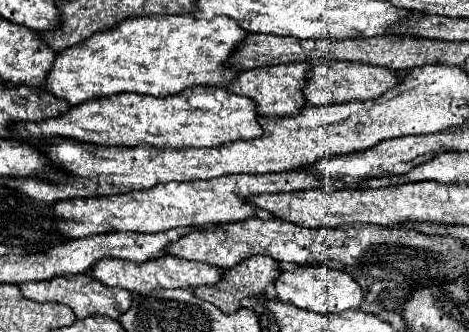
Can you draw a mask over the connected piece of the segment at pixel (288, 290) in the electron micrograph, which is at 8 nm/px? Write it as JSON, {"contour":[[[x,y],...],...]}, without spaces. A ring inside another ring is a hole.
{"contour":[[[310,265],[310,267],[298,267],[296,271],[284,271],[274,285],[280,301],[324,315],[358,309],[364,299],[360,285],[346,271],[330,269],[326,265]]]}

